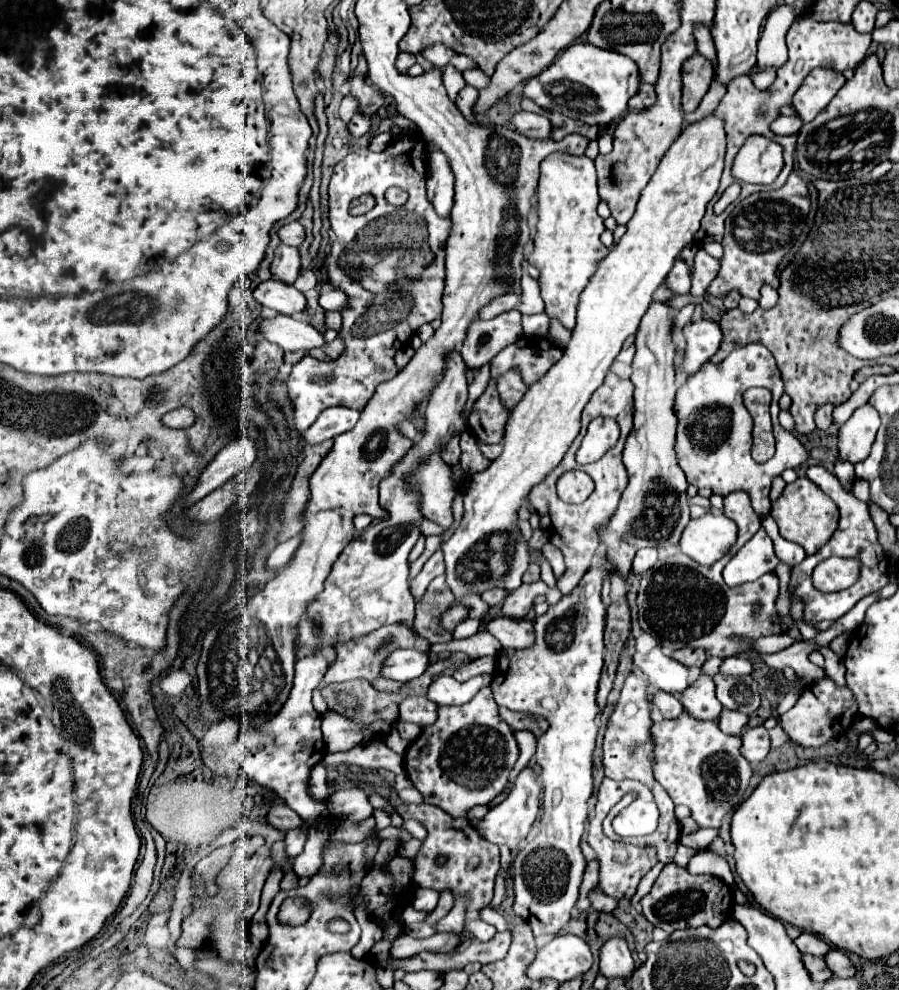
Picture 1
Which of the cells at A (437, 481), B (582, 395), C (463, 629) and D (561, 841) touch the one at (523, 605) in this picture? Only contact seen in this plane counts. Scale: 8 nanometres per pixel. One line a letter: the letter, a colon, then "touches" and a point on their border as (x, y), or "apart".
A: apart
B: touches (516, 588)
C: apart
D: touches (556, 602)

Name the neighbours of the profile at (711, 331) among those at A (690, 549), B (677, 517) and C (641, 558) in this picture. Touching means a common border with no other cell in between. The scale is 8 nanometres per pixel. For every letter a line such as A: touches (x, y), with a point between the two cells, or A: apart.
A: apart
B: touches (674, 366)
C: apart

